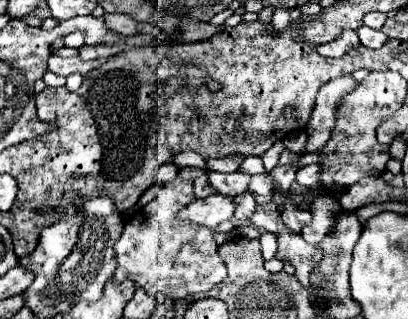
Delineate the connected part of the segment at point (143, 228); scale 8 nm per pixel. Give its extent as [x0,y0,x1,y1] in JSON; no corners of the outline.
[115,176,227,298]

